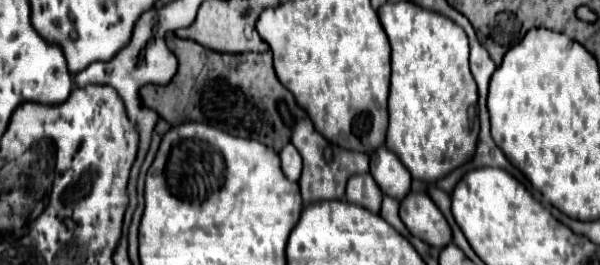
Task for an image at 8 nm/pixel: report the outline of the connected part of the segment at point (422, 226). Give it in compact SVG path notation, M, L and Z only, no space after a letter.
M410 191L404 199L400 199L400 219L414 237L426 241L432 247L442 249L452 239L452 231L444 215L422 191Z

